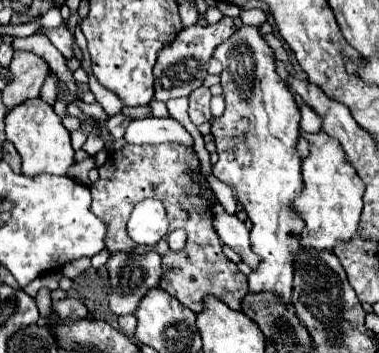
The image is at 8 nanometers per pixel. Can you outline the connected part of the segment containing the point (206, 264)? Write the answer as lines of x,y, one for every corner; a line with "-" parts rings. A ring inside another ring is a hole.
174,142
158,144
158,146
126,144
122,150
110,152
108,160
98,168
100,178
94,184
90,184
92,212
96,216
102,216
102,220
108,222
106,248
110,252
146,254
154,250
156,254
160,254
162,258
160,288
172,294
180,304
188,306
192,312
202,310
202,296
206,294
212,294
220,298
224,304
228,304
230,308
240,310
240,302
248,292
246,276
222,252
222,242
216,230
212,228
212,218
208,210
210,204
216,202
216,198
210,188
202,188
190,176
190,170
196,170
198,164
200,162
198,162
194,148
184,148
-
144,198
156,198
166,206
166,214
170,218
168,232
176,228
186,230
188,240
182,250
172,252
168,248
166,238
154,246
140,246
128,238
126,222
136,202

